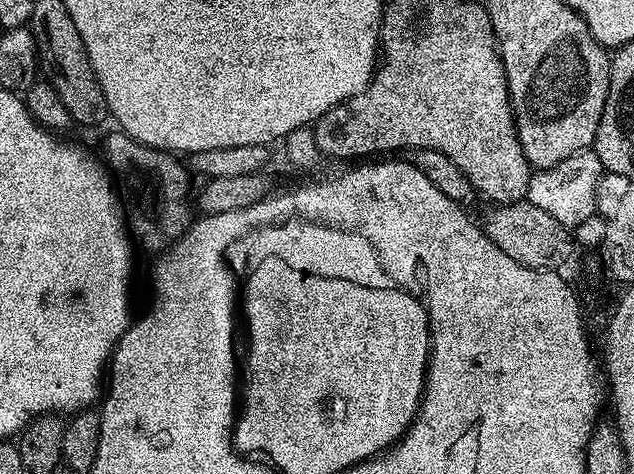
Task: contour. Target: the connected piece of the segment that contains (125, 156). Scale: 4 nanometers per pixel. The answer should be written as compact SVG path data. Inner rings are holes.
M113 129L103 143L102 158L112 172L137 175L143 186L149 187L153 207L145 214L139 213L129 221L129 235L134 244L145 251L161 253L168 249L187 231L193 215L190 215L190 174L184 162L177 161L174 154L145 146L129 137L124 131ZM189 176L189 177L188 177ZM188 203L188 205L187 205Z

